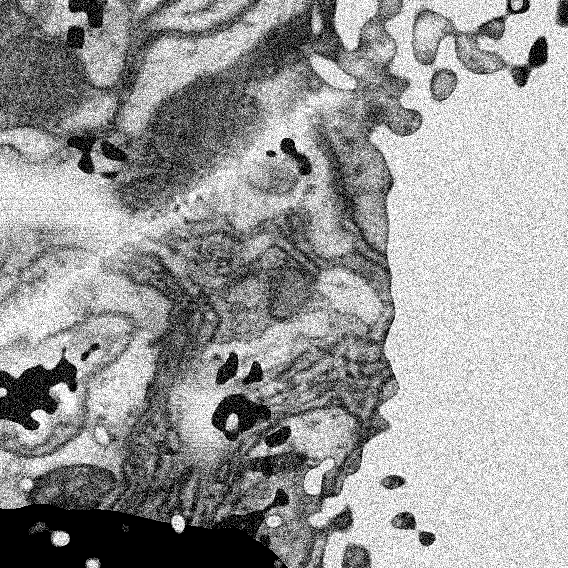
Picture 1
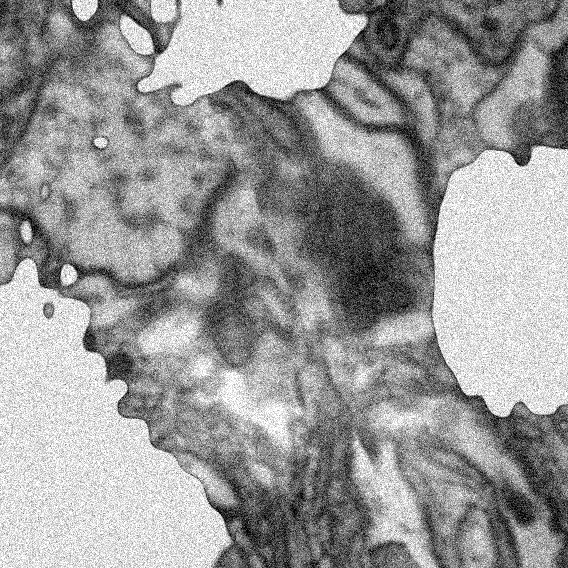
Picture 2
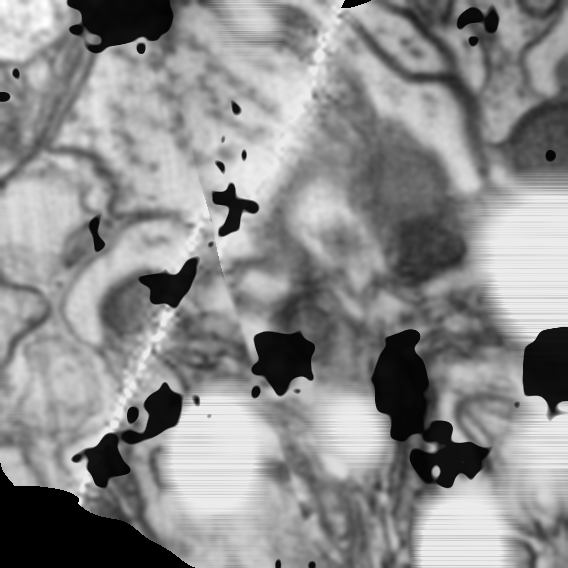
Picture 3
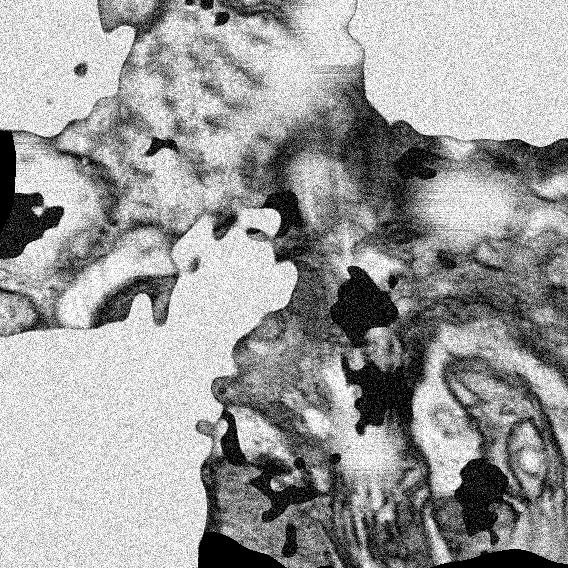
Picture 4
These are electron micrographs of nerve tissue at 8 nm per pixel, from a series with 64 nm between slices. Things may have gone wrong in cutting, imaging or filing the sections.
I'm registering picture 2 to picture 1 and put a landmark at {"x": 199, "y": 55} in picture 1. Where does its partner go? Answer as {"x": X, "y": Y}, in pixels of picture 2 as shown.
{"x": 363, "y": 146}

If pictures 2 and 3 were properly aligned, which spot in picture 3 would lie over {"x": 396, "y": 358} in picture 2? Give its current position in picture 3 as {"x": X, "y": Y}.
{"x": 452, "y": 307}

